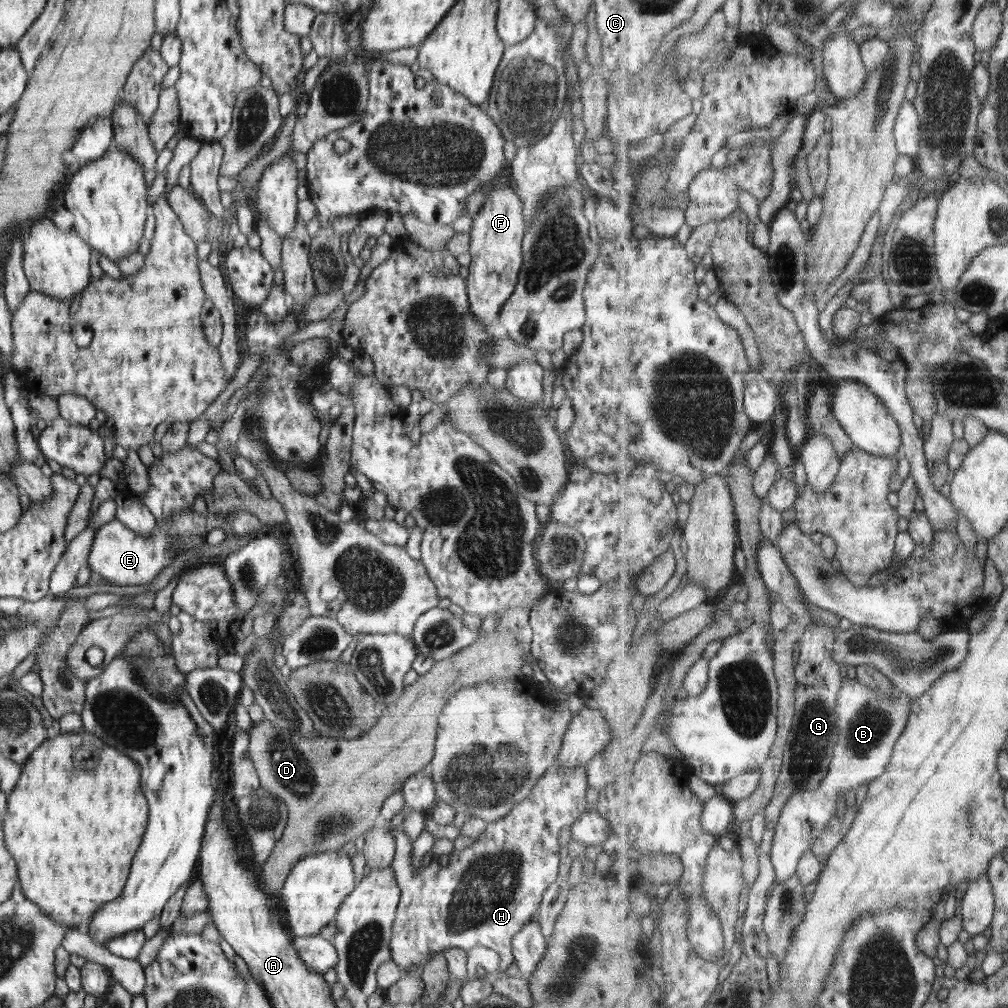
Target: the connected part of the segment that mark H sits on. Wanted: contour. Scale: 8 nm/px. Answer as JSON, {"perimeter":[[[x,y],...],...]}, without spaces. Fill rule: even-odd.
{"perimeter":[[[555,760],[532,787],[528,798],[514,806],[500,820],[488,822],[484,832],[470,847],[432,859],[428,866],[419,870],[419,874],[413,869],[413,840],[402,827],[391,828],[391,833],[395,838],[392,867],[401,888],[401,897],[389,945],[391,959],[399,966],[401,972],[406,974],[413,964],[423,966],[431,954],[435,952],[443,954],[445,950],[453,946],[459,946],[466,951],[475,946],[492,948],[500,956],[499,970],[506,971],[515,961],[512,948],[514,935],[536,917],[543,894],[558,879],[558,866],[560,866],[558,833],[589,809],[591,798],[586,766],[566,769]]]}

